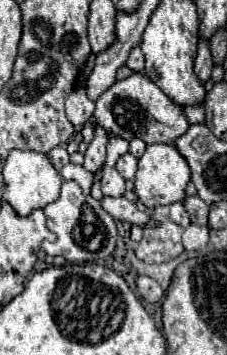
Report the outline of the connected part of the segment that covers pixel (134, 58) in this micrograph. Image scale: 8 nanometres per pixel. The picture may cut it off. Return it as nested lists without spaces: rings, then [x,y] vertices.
[[[137,45],[137,47],[133,47],[133,51],[129,53],[129,59],[127,59],[127,67],[131,67],[133,71],[143,71],[143,63],[145,63],[145,59],[143,59],[143,53],[141,53],[141,47]]]

